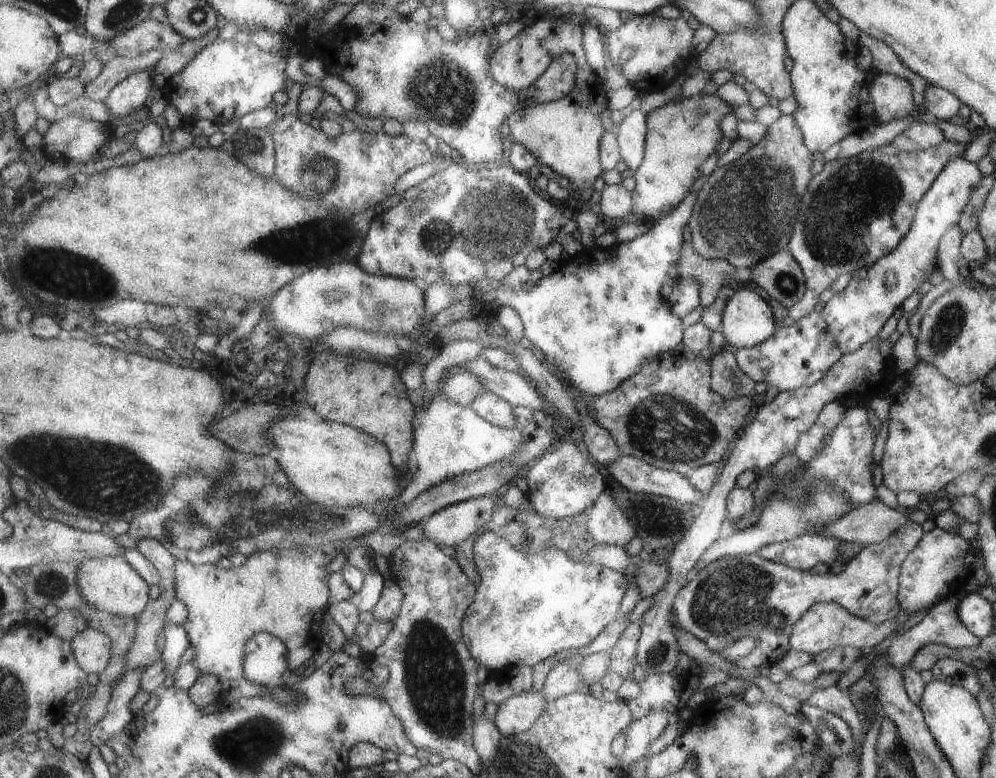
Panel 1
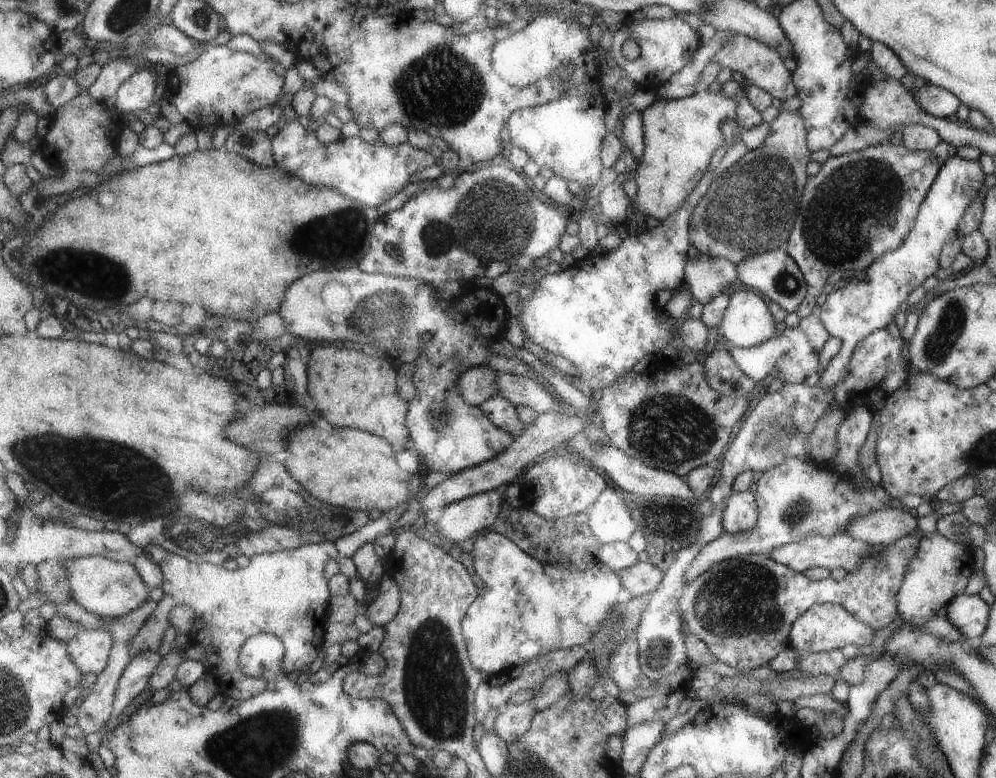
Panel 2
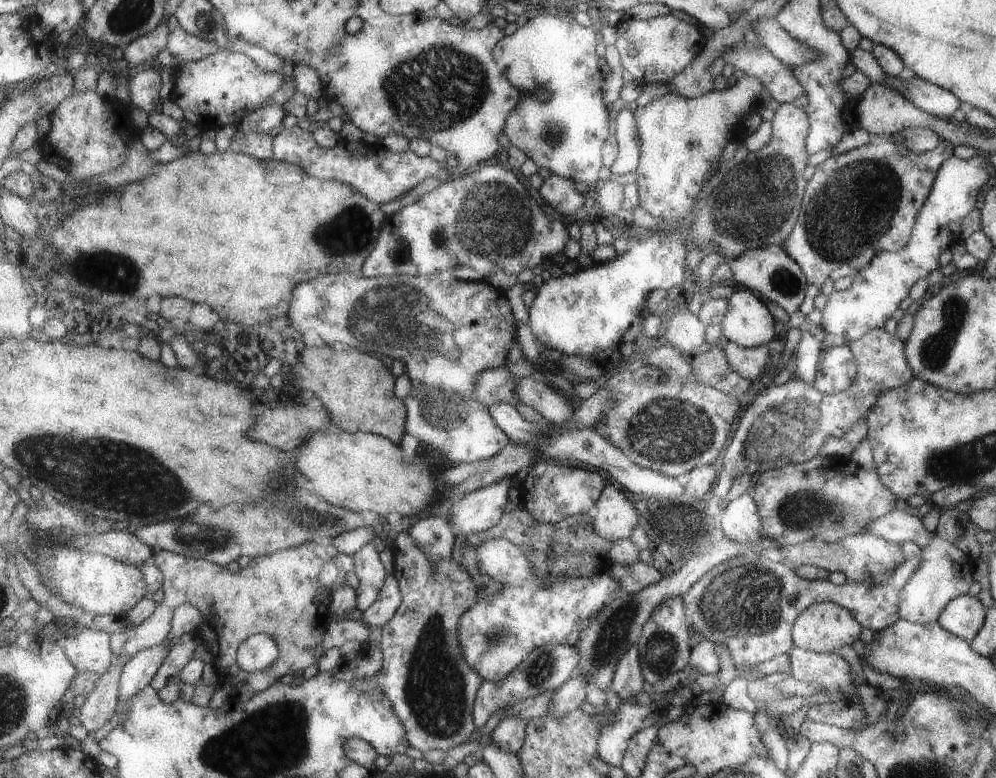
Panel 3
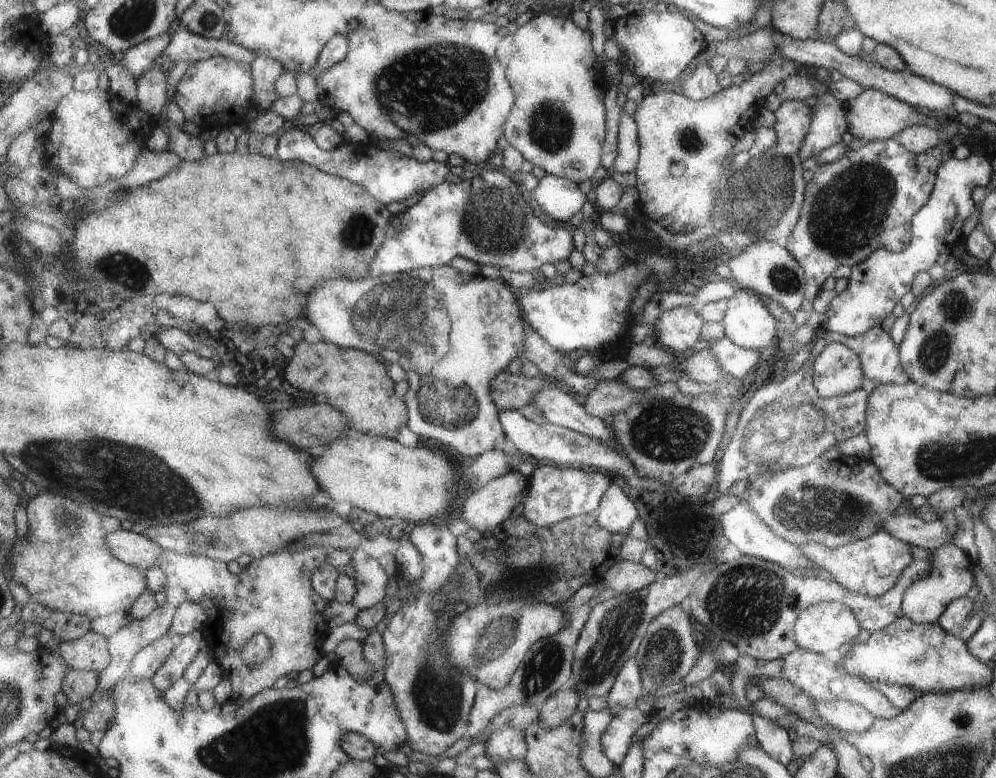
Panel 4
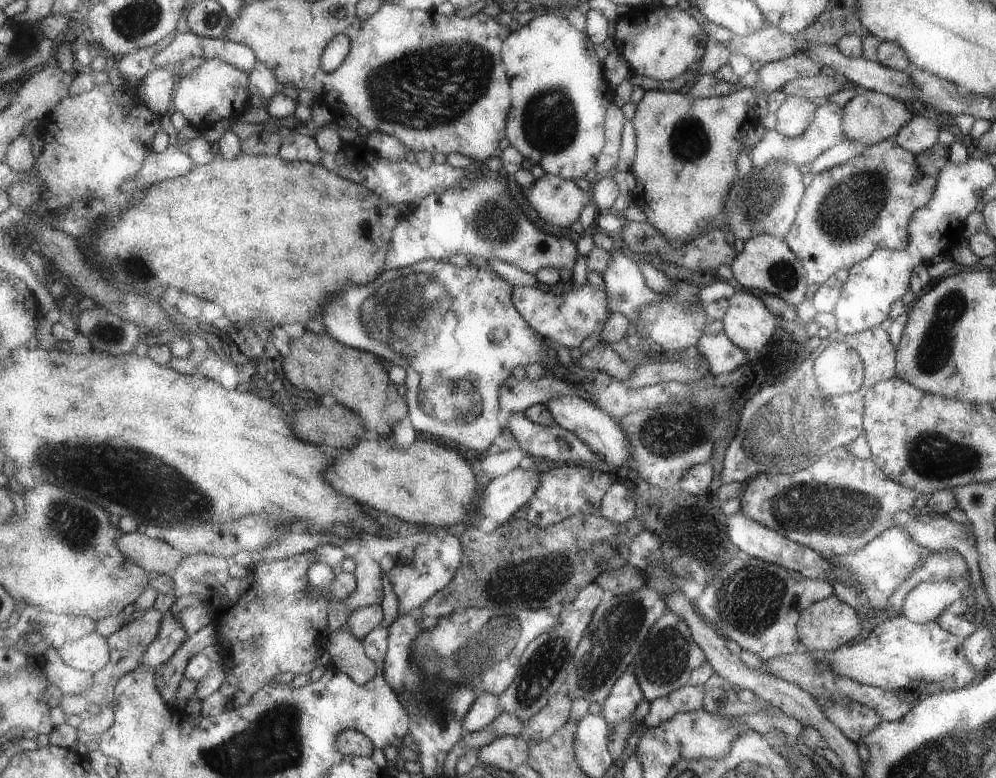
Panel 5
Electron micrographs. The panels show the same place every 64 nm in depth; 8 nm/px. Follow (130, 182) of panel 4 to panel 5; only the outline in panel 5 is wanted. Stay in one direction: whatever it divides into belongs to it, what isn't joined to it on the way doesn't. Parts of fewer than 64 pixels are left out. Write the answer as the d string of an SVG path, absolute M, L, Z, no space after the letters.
M171 144L163 154L159 152L151 152L149 160L145 162L145 168L141 170L141 174L137 176L141 188L149 188L153 184L165 182L165 180L175 180L181 178L189 172L195 170L195 160L189 154L183 154L181 150L177 150L175 144Z

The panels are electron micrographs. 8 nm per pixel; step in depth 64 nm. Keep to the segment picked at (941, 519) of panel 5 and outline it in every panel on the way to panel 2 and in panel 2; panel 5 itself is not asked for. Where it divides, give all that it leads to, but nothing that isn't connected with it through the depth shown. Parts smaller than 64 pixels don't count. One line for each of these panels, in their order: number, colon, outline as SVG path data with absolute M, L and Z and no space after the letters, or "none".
2: M889 506L885 510L855 518L849 522L843 536L851 536L873 546L889 546L899 538L915 534L917 530L917 516L913 512Z
3: M891 510L889 514L869 522L865 526L867 536L875 536L875 538L883 538L887 542L893 544L903 544L903 542L913 542L917 546L921 546L921 550L929 544L929 540L933 538L933 534L937 532L929 532L923 528L921 524L921 516L917 516L913 510L909 512L897 512Z
4: M911 512L909 516L895 516L891 514L883 524L881 530L889 532L897 540L903 540L911 544L913 548L923 548L923 550L937 550L945 544L949 544L949 534L941 520L933 522L923 522L917 512Z

